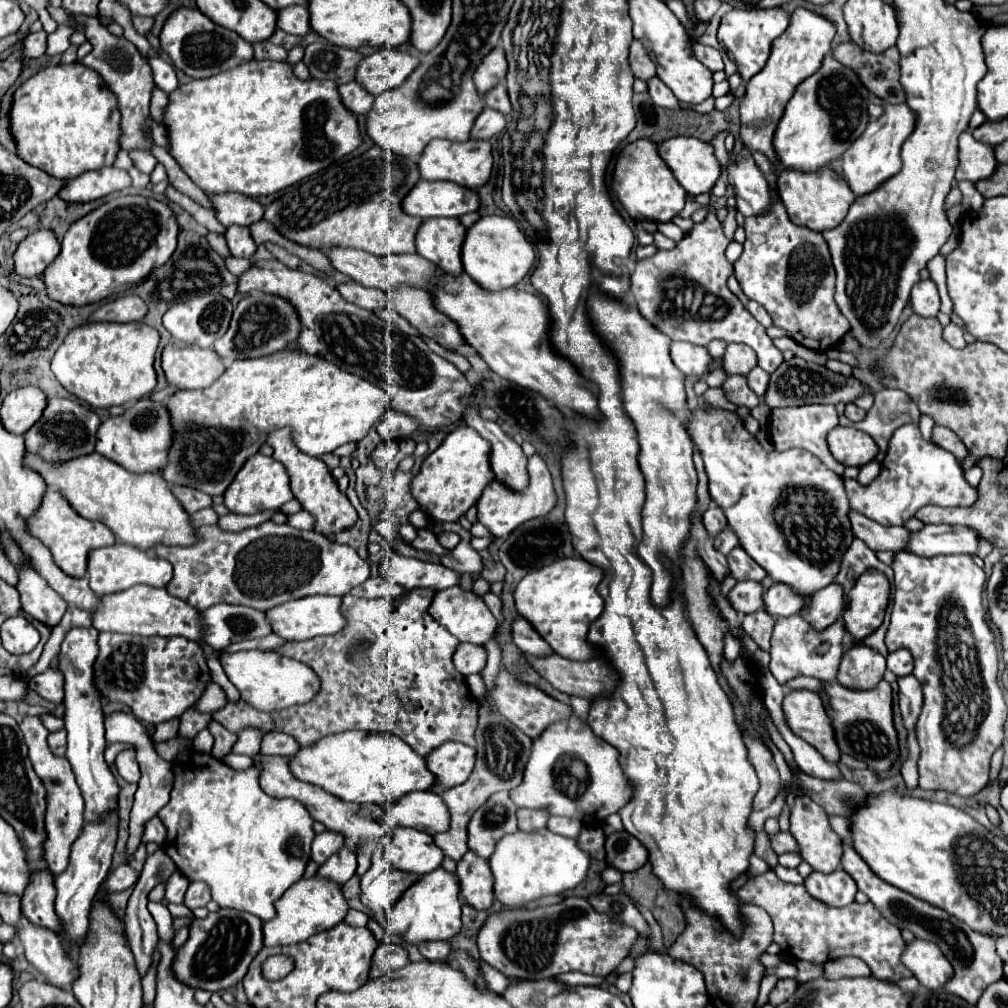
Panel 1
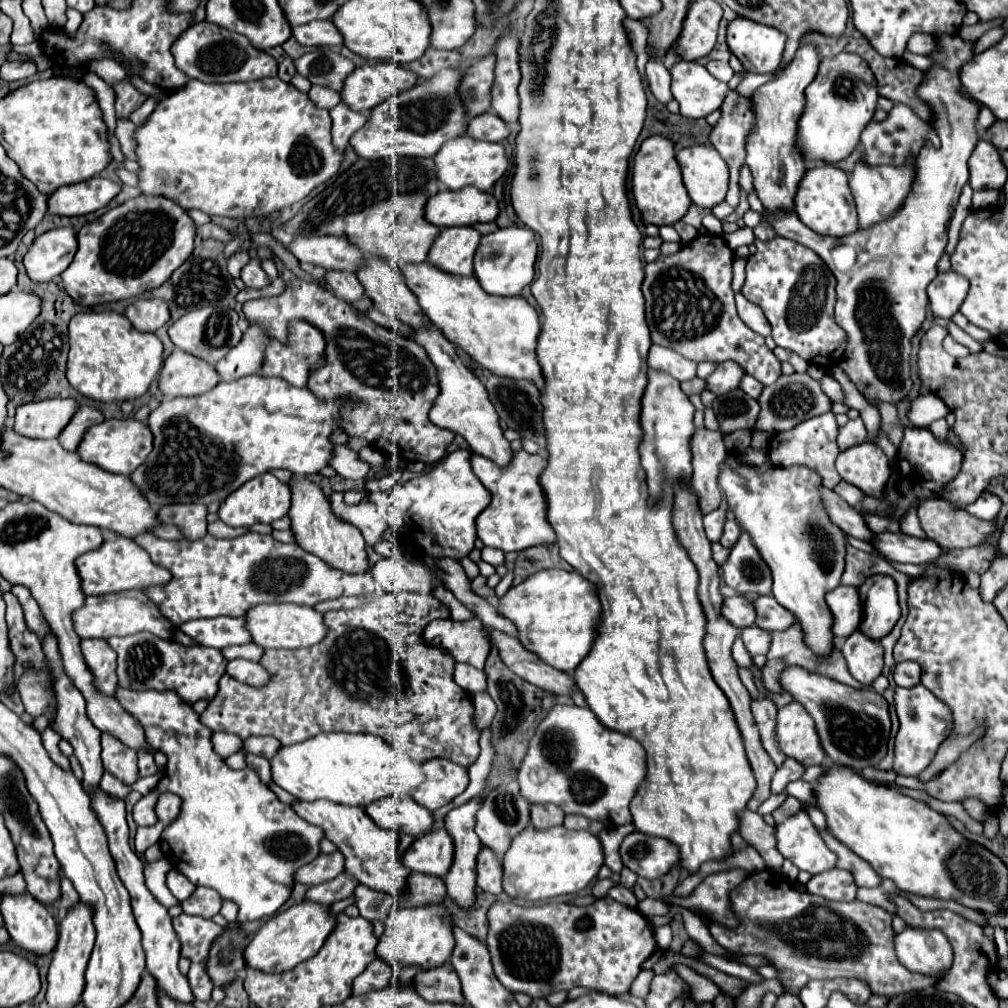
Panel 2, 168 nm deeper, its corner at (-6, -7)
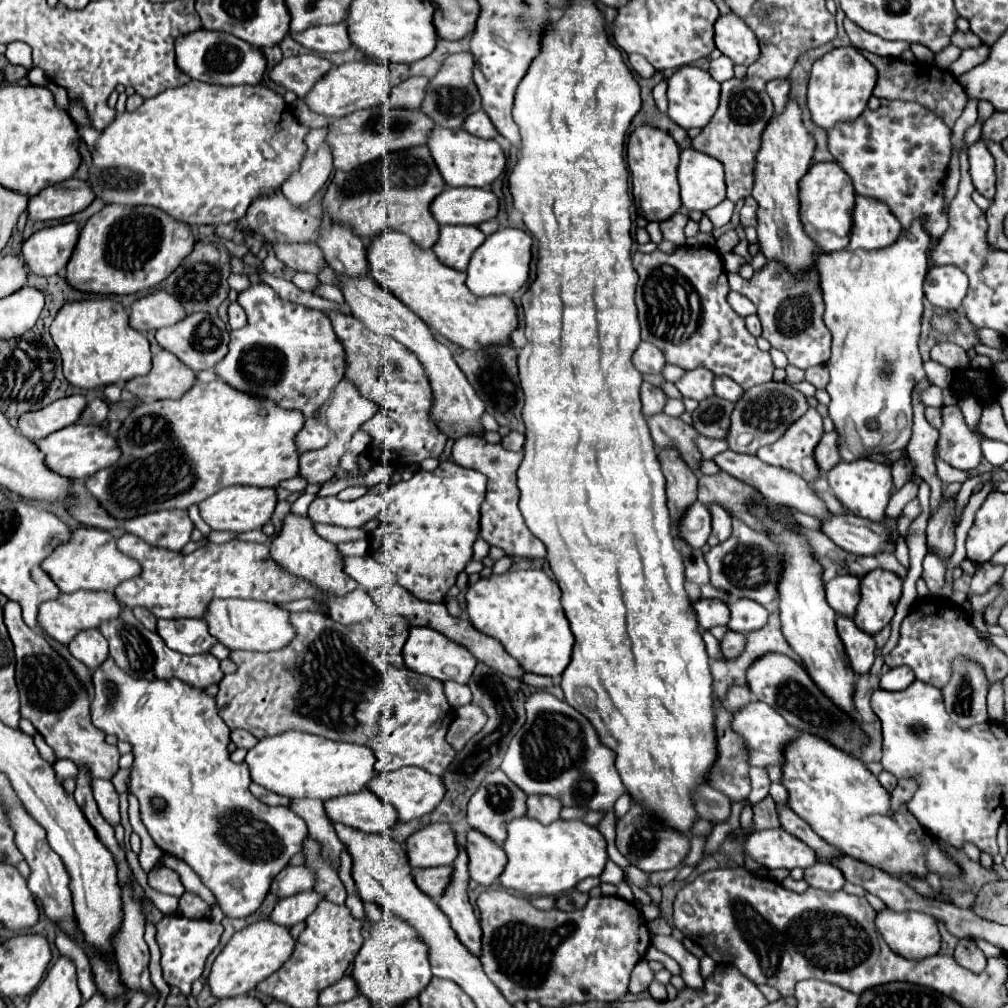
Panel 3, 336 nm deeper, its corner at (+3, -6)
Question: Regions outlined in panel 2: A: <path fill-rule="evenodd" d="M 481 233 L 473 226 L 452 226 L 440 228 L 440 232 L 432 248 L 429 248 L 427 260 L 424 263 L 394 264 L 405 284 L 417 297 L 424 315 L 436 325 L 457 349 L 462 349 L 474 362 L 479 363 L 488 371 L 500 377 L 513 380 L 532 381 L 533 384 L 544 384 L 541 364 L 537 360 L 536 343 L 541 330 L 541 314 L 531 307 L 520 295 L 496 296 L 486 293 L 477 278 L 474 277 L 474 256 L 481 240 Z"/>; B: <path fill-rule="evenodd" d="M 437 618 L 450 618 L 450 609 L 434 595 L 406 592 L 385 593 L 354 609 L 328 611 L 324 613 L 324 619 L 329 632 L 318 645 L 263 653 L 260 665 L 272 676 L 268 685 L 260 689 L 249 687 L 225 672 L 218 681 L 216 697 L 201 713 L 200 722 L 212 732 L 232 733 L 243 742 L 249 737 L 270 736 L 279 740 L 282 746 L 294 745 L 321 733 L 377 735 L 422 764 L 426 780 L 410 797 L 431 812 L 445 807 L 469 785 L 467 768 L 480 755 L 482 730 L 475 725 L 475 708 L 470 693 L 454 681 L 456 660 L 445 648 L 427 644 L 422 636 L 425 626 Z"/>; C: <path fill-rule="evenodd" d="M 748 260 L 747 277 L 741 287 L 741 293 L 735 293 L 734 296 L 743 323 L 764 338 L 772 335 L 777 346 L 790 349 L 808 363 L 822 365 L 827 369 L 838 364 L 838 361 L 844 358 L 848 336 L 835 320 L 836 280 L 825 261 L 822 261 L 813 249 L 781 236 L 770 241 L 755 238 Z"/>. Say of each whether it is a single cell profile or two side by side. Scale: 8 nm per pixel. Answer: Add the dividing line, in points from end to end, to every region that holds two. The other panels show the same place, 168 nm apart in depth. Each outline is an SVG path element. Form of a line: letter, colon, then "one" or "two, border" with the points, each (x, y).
A: two, border (426, 261), (449, 274), (473, 276)
B: two, border (421, 763), (429, 758), (442, 757), (467, 767)
C: two, border (741, 292), (761, 309), (770, 324), (772, 334)

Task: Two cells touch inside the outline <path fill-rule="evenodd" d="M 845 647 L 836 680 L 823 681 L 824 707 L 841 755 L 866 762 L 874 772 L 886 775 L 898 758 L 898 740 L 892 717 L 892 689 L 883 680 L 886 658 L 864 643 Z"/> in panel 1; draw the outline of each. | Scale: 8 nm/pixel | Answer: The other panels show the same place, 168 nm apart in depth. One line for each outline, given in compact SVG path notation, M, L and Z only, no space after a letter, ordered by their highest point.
M864 643L851 646L844 649L836 680L851 690L870 690L883 679L886 658Z
M881 679L870 690L851 690L837 680L823 681L824 707L831 722L836 746L841 755L866 762L874 772L886 775L898 758L898 740L892 717L892 689L890 683Z

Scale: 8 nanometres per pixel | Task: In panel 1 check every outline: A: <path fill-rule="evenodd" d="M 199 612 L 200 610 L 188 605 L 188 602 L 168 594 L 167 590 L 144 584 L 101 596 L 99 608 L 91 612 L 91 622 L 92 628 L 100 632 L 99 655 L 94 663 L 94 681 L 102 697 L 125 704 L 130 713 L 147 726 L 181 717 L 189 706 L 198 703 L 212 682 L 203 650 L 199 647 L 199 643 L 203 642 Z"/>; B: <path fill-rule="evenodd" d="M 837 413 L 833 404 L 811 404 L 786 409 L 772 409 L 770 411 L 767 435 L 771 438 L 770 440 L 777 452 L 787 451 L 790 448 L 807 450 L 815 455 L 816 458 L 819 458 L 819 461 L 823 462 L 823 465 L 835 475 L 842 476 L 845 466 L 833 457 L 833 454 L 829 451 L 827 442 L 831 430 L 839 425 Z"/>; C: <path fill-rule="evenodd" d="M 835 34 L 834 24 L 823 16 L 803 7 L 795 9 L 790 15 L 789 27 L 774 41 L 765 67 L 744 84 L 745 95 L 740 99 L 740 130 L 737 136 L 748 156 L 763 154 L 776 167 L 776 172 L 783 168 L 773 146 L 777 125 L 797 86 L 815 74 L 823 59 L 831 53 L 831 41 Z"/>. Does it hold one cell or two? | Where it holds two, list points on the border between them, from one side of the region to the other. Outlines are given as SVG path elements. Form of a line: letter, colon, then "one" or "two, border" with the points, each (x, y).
A: two, border (100, 633), (116, 631), (138, 633), (141, 636), (178, 635), (198, 643)
B: one
C: one

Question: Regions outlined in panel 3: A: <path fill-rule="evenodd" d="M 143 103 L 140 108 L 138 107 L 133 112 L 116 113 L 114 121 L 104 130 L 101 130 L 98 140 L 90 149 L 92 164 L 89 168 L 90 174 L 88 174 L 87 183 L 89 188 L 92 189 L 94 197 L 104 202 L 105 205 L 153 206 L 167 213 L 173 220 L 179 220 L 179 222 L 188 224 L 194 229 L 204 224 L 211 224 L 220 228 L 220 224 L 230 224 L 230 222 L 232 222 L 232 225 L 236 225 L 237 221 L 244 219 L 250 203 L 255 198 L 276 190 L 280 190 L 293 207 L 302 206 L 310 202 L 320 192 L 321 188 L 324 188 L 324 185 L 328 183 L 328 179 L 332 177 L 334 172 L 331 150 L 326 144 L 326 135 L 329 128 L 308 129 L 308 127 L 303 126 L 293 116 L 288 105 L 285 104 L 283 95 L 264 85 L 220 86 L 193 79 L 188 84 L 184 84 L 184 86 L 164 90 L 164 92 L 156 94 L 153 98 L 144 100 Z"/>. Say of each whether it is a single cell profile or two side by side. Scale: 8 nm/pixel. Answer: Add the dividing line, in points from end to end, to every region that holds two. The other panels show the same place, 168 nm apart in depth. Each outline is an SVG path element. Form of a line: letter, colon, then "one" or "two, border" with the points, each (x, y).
A: two, border (309, 129), (304, 136), (305, 151), (300, 163), (279, 186), (280, 189)

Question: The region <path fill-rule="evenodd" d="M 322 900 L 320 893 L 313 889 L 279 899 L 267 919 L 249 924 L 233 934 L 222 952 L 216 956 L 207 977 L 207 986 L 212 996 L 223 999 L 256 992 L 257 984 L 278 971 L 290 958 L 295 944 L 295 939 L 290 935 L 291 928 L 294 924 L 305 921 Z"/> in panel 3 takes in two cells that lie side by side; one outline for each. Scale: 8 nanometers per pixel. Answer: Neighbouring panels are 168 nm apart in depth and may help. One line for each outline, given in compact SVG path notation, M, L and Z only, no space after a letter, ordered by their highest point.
M313 889L299 892L298 895L289 896L289 898L279 899L270 915L267 916L267 920L284 928L292 928L294 924L305 921L322 900L320 893Z
M264 919L233 934L222 952L216 956L207 977L207 986L212 996L223 999L256 992L257 984L278 971L290 958L295 944L290 930L291 928L284 928Z

